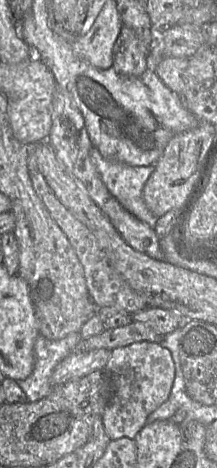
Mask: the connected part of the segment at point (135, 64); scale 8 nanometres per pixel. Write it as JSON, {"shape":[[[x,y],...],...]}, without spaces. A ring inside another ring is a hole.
{"shape":[[[124,25],[113,48],[112,68],[129,77],[139,77],[148,69],[146,49],[133,30]]]}

